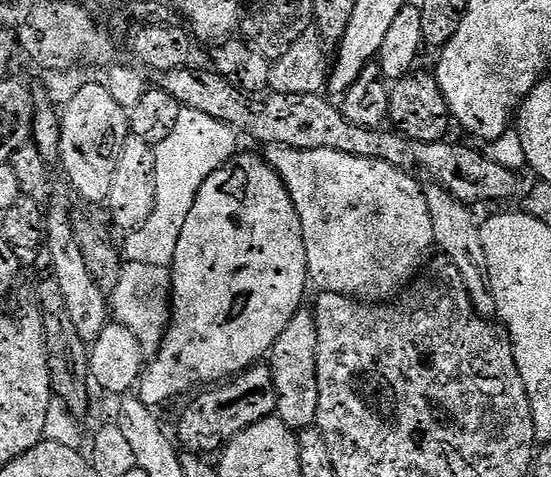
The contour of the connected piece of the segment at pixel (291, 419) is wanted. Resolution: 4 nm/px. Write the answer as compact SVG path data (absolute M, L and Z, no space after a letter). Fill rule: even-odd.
M301 308L286 324L282 336L274 340L270 351L272 380L276 393L275 417L293 432L311 430L318 416L318 380L316 379L316 349L318 332L316 315L311 309ZM272 358L272 359L271 359Z

